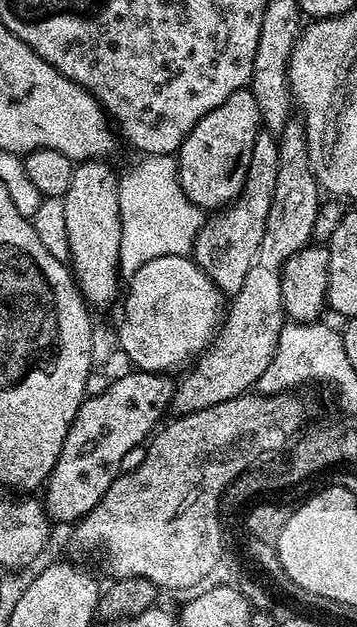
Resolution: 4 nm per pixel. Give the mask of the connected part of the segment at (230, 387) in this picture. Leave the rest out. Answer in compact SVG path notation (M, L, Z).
M290 117L279 137L277 147L279 148L279 172L275 176L275 196L271 196L271 212L267 212L267 228L263 228L263 244L259 244L257 260L251 264L251 268L247 268L247 277L243 279L243 288L239 288L239 292L232 295L227 306L227 315L224 317L215 339L196 359L198 362L193 371L182 382L178 381L174 385L173 399L168 407L174 415L203 412L203 408L223 404L223 400L238 398L240 394L252 391L263 372L267 370L272 356L275 355L279 334L283 331L287 321L283 308L283 292L281 291L281 269L285 267L285 261L288 258L295 256L295 252L310 245L317 213L323 204L323 194L318 187L317 177L309 166L305 123L300 117Z

